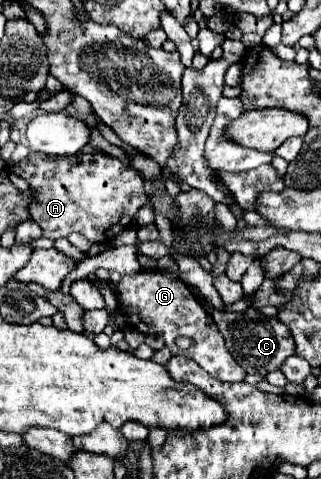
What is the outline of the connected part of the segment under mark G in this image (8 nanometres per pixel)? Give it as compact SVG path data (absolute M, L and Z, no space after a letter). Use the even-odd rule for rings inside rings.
M140 270L132 276L124 276L120 282L96 282L94 276L88 276L88 280L98 288L108 286L114 292L118 308L126 316L128 324L142 334L162 336L172 354L176 356L184 354L192 358L198 366L202 366L208 374L212 374L218 380L242 382L246 378L246 370L238 366L234 356L226 350L224 338L218 332L212 316L204 310L204 306L192 294L192 290L184 282L180 282L180 278L176 278L174 274L162 270ZM180 336L192 340L192 346L188 350L180 350L176 346L176 338Z

